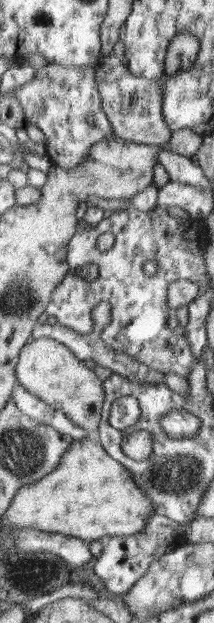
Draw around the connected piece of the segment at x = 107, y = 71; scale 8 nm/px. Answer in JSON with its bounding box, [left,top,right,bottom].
[93,55,172,145]

